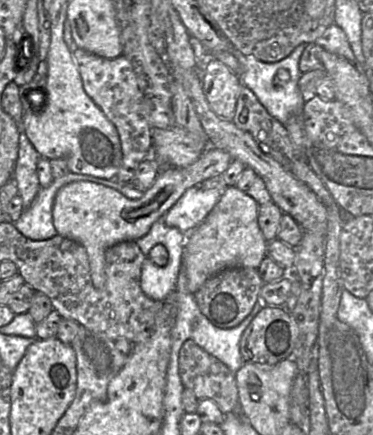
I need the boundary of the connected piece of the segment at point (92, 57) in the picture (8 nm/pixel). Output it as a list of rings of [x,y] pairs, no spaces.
[[[67,20],[63,23],[62,34],[64,31],[65,40],[77,64],[85,92],[102,110],[118,132],[122,150],[122,162],[115,180],[120,183],[132,183],[140,162],[148,156],[149,149],[152,146],[152,128],[142,115],[144,93],[137,83],[133,66],[123,55],[112,59],[103,58],[77,47],[71,37],[70,26]]]

